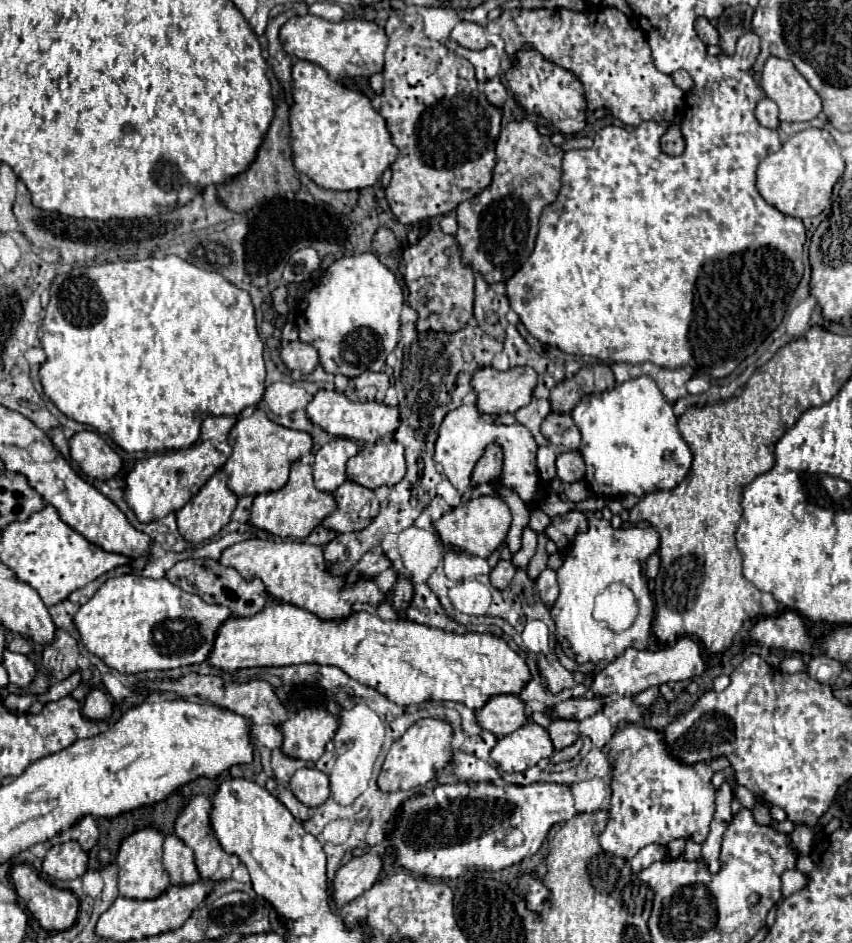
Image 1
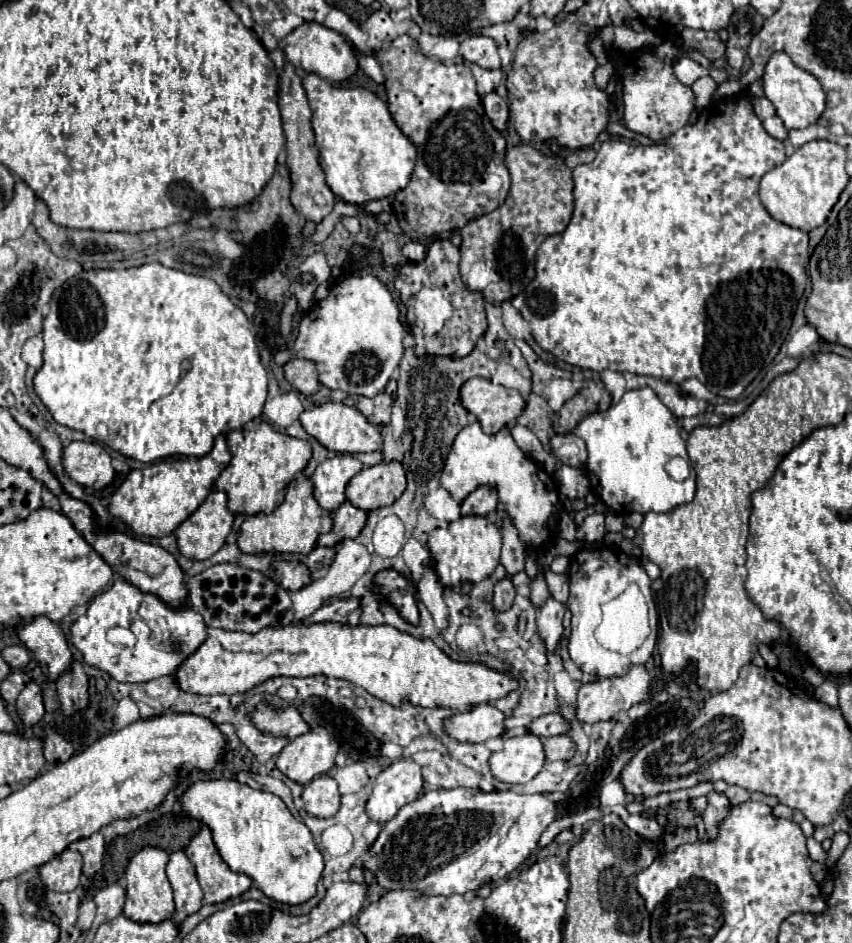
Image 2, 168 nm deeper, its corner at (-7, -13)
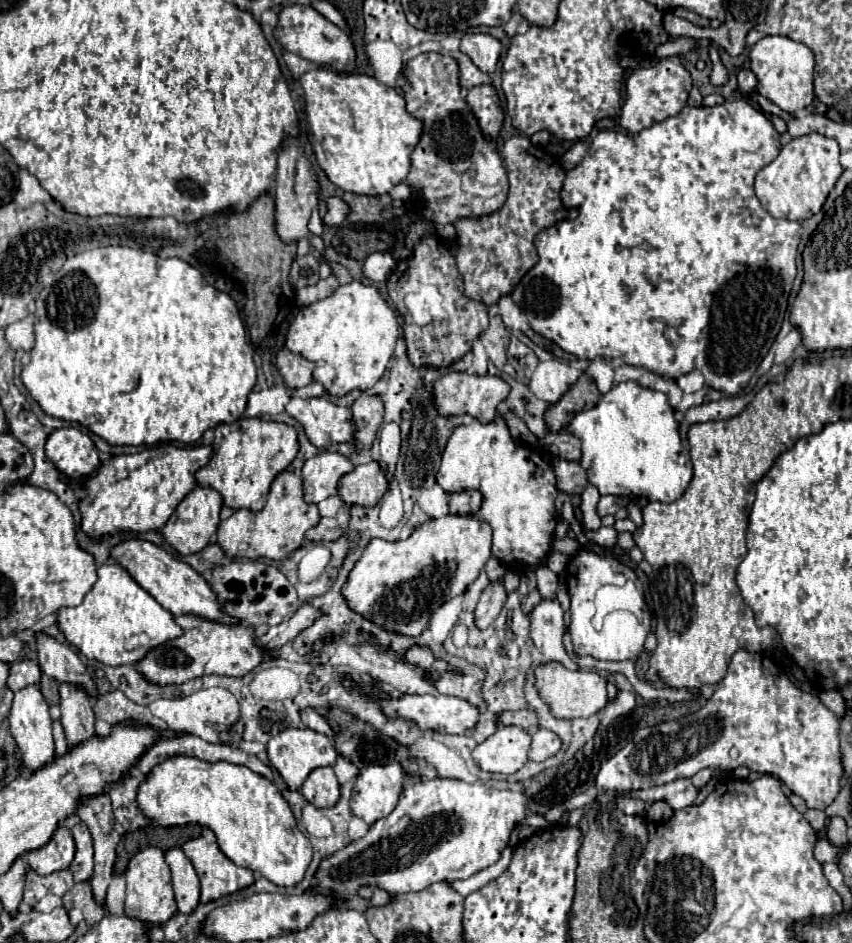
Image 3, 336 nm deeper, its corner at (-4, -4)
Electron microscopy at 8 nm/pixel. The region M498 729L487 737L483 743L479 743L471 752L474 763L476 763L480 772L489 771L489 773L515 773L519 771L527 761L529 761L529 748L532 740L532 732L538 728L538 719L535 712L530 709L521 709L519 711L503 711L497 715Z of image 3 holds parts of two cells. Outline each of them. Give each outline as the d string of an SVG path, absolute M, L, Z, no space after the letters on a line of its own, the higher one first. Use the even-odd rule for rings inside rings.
M529 708L519 711L503 711L497 715L496 720L498 727L515 726L529 730L529 732L534 732L538 728L537 716Z
M498 727L497 731L479 743L471 752L480 772L515 773L529 761L532 732L521 727Z

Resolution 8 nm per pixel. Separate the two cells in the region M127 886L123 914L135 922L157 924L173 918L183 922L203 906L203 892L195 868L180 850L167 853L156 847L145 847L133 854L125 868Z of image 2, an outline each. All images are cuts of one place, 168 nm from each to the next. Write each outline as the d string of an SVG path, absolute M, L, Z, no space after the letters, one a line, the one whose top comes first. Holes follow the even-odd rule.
M145 847L133 854L125 868L127 886L123 914L135 922L157 924L164 919L173 918L175 903L173 891L166 874L169 853L161 848Z
M180 850L169 853L165 871L173 891L175 903L173 919L183 922L189 914L200 910L204 903L195 868L186 854Z

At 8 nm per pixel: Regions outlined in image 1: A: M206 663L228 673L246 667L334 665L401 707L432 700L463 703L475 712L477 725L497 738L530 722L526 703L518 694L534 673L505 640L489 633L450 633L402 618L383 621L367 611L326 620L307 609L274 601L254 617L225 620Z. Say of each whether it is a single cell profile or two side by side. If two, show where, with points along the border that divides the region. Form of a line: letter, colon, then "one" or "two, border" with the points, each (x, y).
A: two, border (517, 695), (511, 693), (493, 694), (476, 712)

